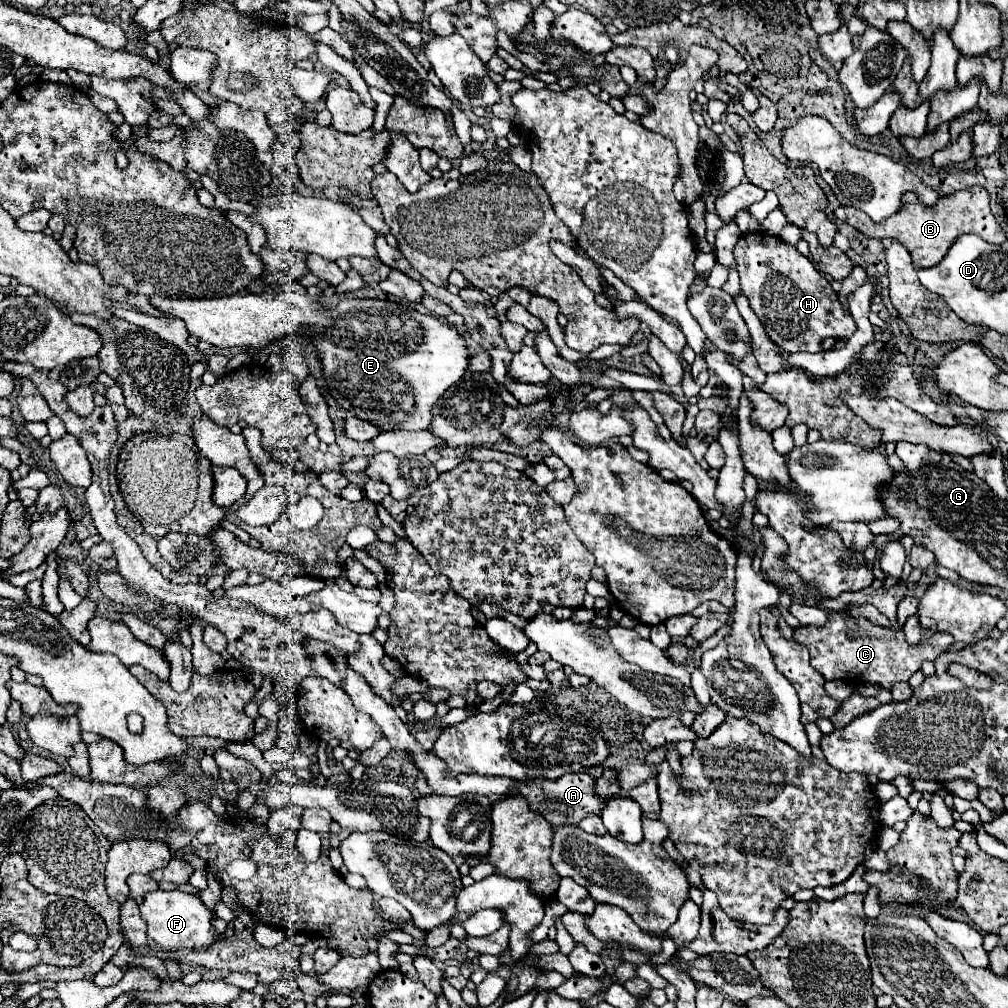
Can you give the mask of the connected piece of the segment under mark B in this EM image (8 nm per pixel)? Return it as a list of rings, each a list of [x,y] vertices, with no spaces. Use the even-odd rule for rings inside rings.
[[[970,187],[964,191],[956,191],[952,195],[940,197],[934,207],[924,207],[918,201],[916,193],[904,193],[902,207],[884,223],[870,223],[870,227],[872,229],[866,229],[864,235],[876,237],[876,239],[892,237],[900,241],[908,249],[916,269],[928,269],[928,267],[934,267],[938,261],[942,261],[942,257],[946,255],[954,239],[962,233],[974,233],[994,245],[1000,245],[1006,241],[1004,231],[998,227],[994,215],[990,213],[990,197],[986,189],[982,187]]]

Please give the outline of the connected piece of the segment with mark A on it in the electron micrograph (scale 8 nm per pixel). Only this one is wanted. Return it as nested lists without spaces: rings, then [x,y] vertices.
[[[566,773],[566,775],[558,777],[556,781],[536,779],[530,783],[522,783],[518,787],[518,793],[524,795],[528,799],[530,807],[534,807],[534,811],[544,815],[552,825],[564,825],[566,821],[574,823],[574,821],[580,821],[588,813],[598,815],[600,809],[604,807],[604,799],[594,795],[594,779],[586,773]]]

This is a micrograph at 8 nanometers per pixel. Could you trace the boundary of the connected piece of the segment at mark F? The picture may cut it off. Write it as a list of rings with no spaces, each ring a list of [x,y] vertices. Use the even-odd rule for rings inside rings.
[[[150,891],[140,905],[142,919],[148,923],[148,939],[164,951],[178,949],[206,949],[220,939],[220,933],[212,925],[214,911],[210,911],[198,895],[176,891]]]

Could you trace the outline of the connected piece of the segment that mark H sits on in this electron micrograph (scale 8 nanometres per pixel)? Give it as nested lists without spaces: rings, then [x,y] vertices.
[[[764,231],[744,233],[734,247],[734,257],[740,273],[740,287],[742,293],[746,293],[752,311],[764,323],[770,339],[788,353],[818,353],[822,351],[822,341],[826,337],[842,339],[856,331],[852,317],[842,311],[842,305],[824,275],[808,257],[780,237]]]

